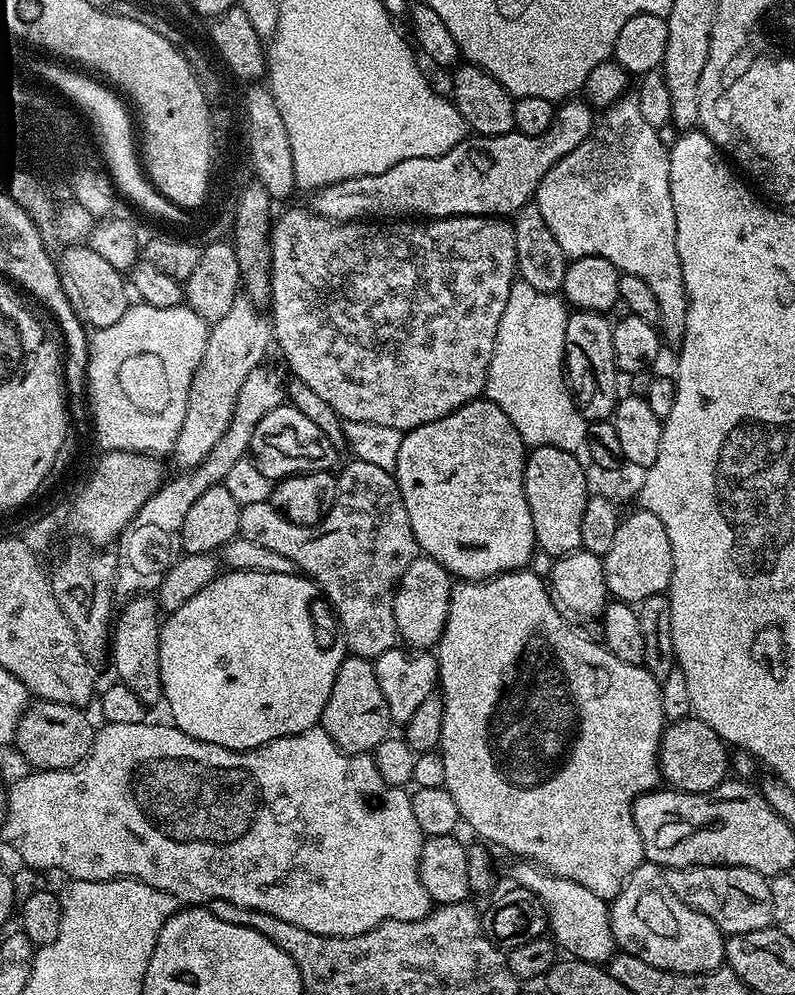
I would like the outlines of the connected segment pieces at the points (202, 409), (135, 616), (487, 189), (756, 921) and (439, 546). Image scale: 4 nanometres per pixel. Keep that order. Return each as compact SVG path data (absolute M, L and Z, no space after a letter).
M238 298L234 306L230 306L226 318L211 325L205 353L190 382L186 418L182 418L182 430L178 430L174 449L178 469L187 470L198 466L198 462L202 462L202 458L214 450L222 434L226 434L226 426L230 426L230 416L234 414L238 390L242 382L246 382L246 374L261 367L263 360L260 359L267 354L268 344L270 348L274 337L269 317L265 313L263 316L259 310L248 298Z
M136 594L124 609L119 609L110 637L110 664L116 667L119 683L129 687L144 705L160 704L162 690L162 674L158 662L160 649L160 626L162 613L155 595Z
M568 98L557 107L556 117L546 134L527 136L515 130L497 136L469 135L441 156L406 158L382 174L370 174L328 184L315 193L315 211L337 222L364 222L369 218L439 218L442 216L494 216L512 218L533 203L542 178L570 150L582 146L594 127L594 108L587 99Z
M725 864L670 868L665 871L664 880L674 894L686 906L706 914L720 931L728 936L762 930L772 924L772 903L770 902L769 877L749 868L731 868Z
M477 398L464 404L458 410L446 414L446 418L438 418L434 422L426 422L426 426L412 428L403 433L401 446L398 451L397 466L394 471L398 490L402 494L402 502L406 506L406 514L410 518L410 530L414 530L417 549L423 555L438 562L453 577L464 582L479 582L500 576L504 572L519 572L527 569L532 555L537 555L536 535L534 534L534 518L530 518L530 502L526 502L524 489L524 462L526 459L526 445L518 430L510 422L510 418L492 400Z

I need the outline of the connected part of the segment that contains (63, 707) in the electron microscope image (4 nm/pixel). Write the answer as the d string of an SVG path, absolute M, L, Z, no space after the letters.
M37 699L29 703L18 722L14 747L23 754L33 769L53 772L63 768L74 768L87 758L97 734L97 729L92 728L86 713L84 708Z

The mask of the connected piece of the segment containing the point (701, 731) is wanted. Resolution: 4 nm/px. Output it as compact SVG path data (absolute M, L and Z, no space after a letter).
M691 715L683 720L673 720L665 727L660 740L660 775L669 789L677 792L709 792L725 783L729 772L729 745L724 743L721 736L714 734L706 722Z

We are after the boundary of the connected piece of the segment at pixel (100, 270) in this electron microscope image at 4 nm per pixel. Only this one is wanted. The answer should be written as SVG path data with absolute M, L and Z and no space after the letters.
M68 246L63 251L58 256L60 281L78 319L92 330L114 326L114 322L118 322L118 318L126 314L130 303L130 288L122 272L110 266L109 262L89 246Z

